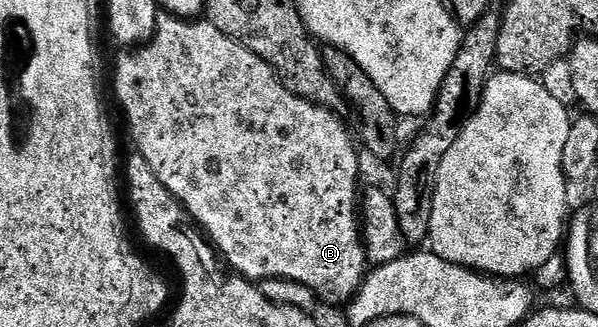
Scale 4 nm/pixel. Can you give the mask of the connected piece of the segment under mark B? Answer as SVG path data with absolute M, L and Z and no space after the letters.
M162 16L158 20L157 30L153 32L153 38L134 49L137 49L134 53L123 54L117 65L117 97L125 108L125 117L129 120L130 131L133 132L133 141L137 144L136 152L161 174L175 194L186 203L191 217L193 212L192 220L204 230L229 267L254 283L282 279L306 285L322 302L325 300L329 305L344 306L352 301L367 272L363 225L359 220L359 189L357 193L361 161L357 158L358 146L355 144L354 134L352 137L345 130L344 123L337 118L338 114L334 110L326 109L324 105L310 101L308 97L302 97L286 84L282 74L278 73L270 62L264 61L257 53L252 53L244 41L230 33L224 33L208 19Z

